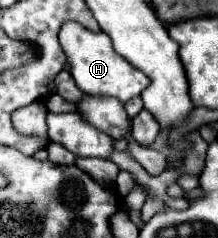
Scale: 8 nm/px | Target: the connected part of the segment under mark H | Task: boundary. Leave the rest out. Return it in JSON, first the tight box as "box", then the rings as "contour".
{"box":[59,22,151,104],"contour":[[[65,22],[59,32],[59,44],[67,56],[67,62],[71,66],[71,74],[85,94],[105,94],[105,96],[115,96],[123,104],[131,100],[133,96],[139,96],[151,80],[131,66],[123,56],[117,56],[117,52],[111,46],[111,40],[105,32],[93,32],[89,28],[83,28],[83,24],[77,22]]]}

